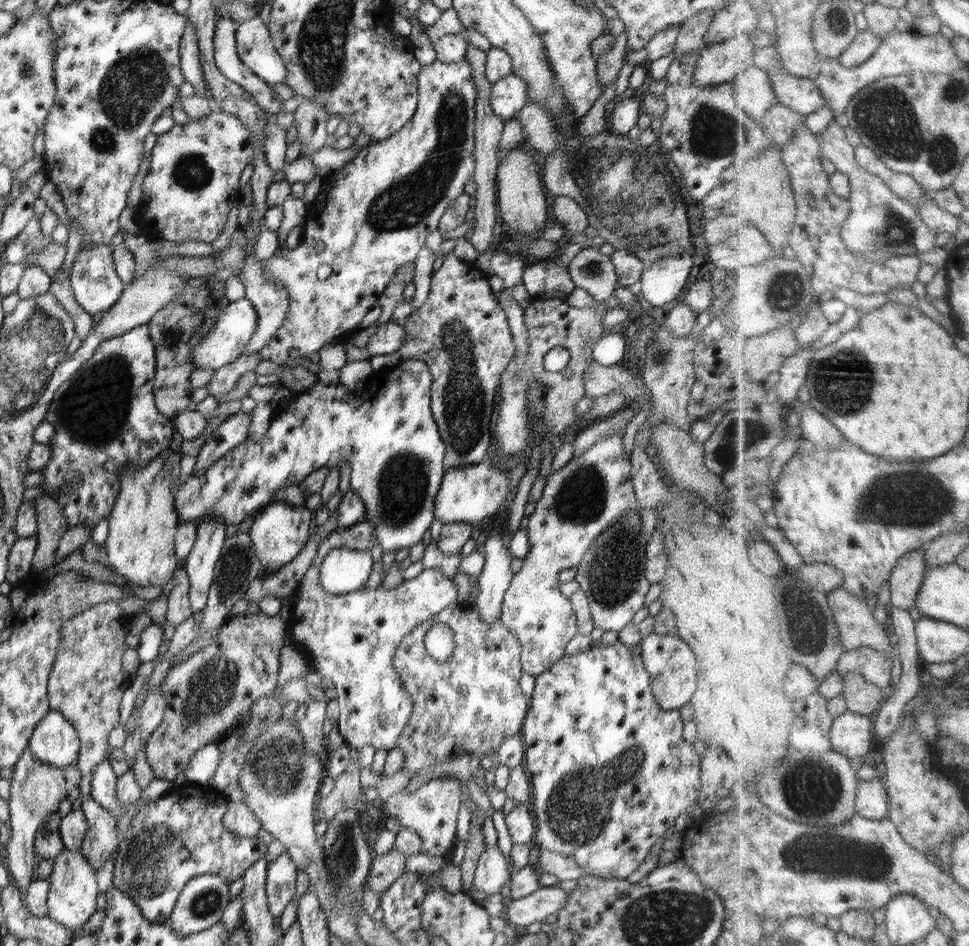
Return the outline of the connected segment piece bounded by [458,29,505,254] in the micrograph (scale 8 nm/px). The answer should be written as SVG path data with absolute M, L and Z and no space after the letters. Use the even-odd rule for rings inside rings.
M460 29L459 34L464 37L466 45L465 60L471 66L472 80L474 80L474 86L476 87L476 98L475 98L475 114L476 114L476 126L474 128L474 151L473 156L475 159L475 170L472 181L476 184L476 193L474 193L474 212L475 212L475 229L473 229L473 235L470 238L470 243L474 245L478 253L484 253L488 247L494 247L492 237L492 227L496 224L499 219L499 212L497 207L496 199L496 174L497 166L499 162L498 144L500 137L505 126L505 121L493 114L490 108L490 97L491 97L491 83L485 75L485 64L487 61L486 51L481 50L478 46L472 45L470 39L468 39L467 29Z

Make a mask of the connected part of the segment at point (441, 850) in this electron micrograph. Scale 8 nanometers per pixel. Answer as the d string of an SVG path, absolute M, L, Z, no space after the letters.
M438 777L432 779L430 782L422 784L418 789L408 793L406 788L400 793L395 793L382 805L386 815L393 817L402 827L413 830L422 841L421 853L426 856L448 856L451 860L451 852L455 845L456 835L456 822L458 818L458 808L461 805L461 791L462 782L452 777Z

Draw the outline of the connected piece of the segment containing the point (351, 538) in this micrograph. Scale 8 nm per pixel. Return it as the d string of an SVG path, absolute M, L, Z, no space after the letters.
M362 520L349 527L336 528L321 542L310 568L300 579L297 587L298 600L294 602L294 608L286 621L286 626L290 631L293 648L298 648L306 654L309 671L326 677L336 688L336 700L339 702L340 710L336 726L340 735L344 737L345 743L357 750L372 746L375 749L390 751L396 747L398 738L408 726L412 710L412 699L392 667L393 656L404 636L448 606L458 604L458 588L453 579L444 576L440 570L424 569L417 578L404 580L399 586L390 590L382 587L374 590L364 586L350 594L340 594L340 596L328 594L320 586L320 567L323 560L335 548L370 549L375 543L372 533L374 529L370 522Z

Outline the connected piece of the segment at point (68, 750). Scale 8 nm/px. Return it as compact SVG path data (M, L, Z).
M51 710L36 725L28 744L37 759L63 769L76 764L80 740L74 726L57 710Z

